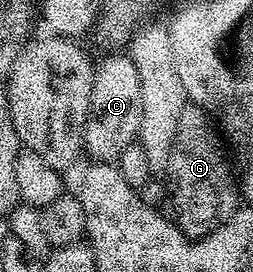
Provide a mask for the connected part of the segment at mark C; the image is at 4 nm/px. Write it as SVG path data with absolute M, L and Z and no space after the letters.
M130 55L111 56L104 62L95 72L95 81L89 90L90 112L87 116L87 122L83 128L83 147L86 155L91 155L90 159L95 162L115 162L118 161L121 150L125 150L125 146L136 143L139 134L139 123L141 122L141 78L137 78L137 66L132 62Z

